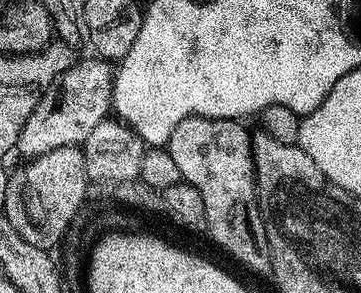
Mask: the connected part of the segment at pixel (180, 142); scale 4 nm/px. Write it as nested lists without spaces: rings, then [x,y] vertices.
[[[190,117],[171,133],[165,146],[169,155],[173,155],[173,163],[177,163],[180,178],[194,187],[205,202],[205,219],[207,220],[206,236],[211,236],[229,256],[241,264],[247,265],[260,256],[264,256],[267,240],[261,231],[259,220],[259,203],[255,192],[255,164],[251,158],[252,140],[249,133],[242,129],[240,122],[226,117]]]

